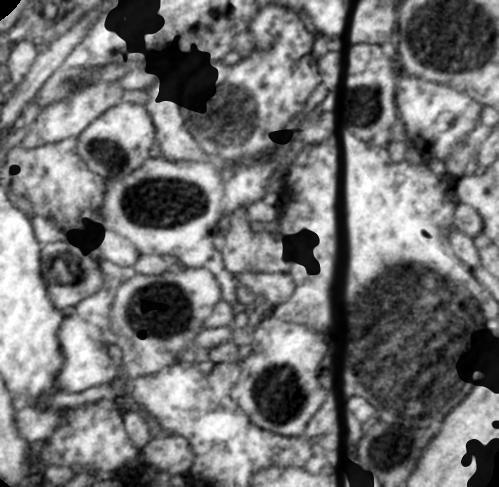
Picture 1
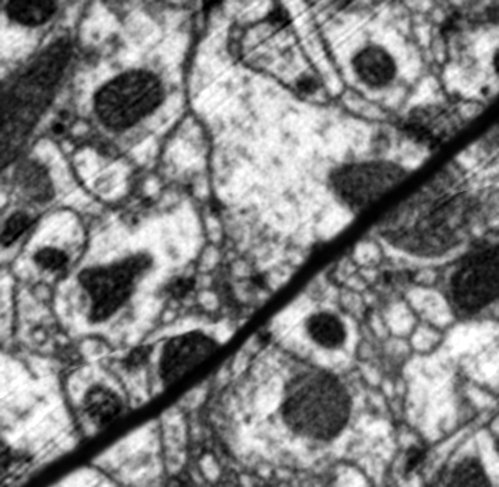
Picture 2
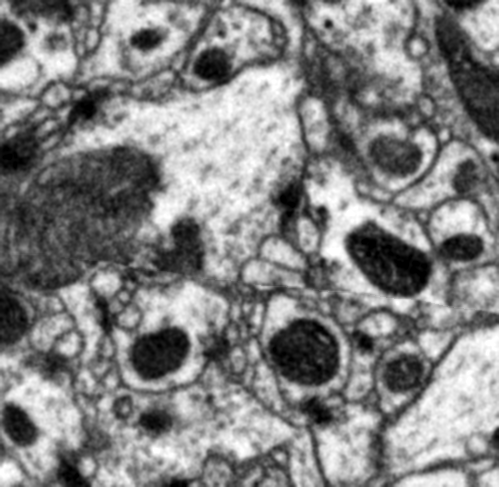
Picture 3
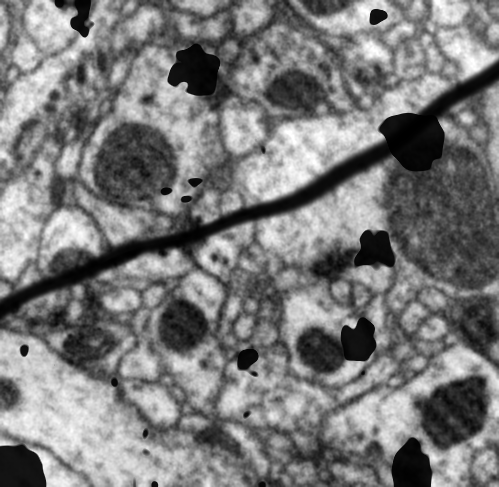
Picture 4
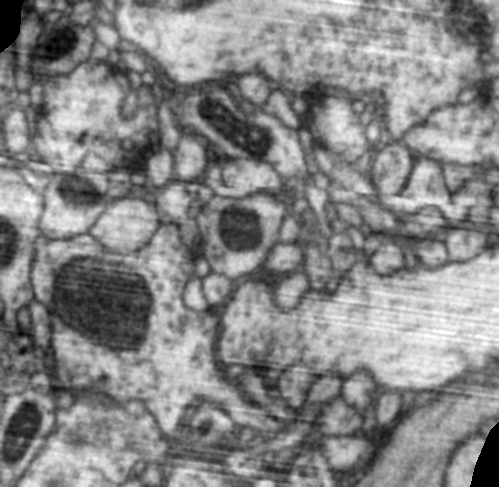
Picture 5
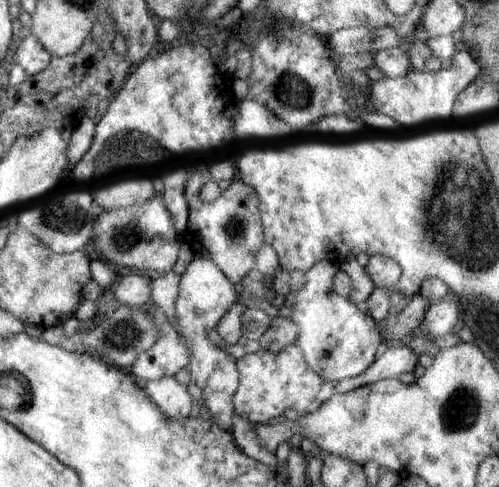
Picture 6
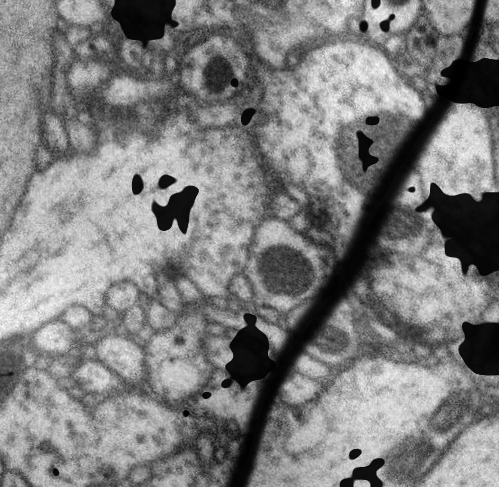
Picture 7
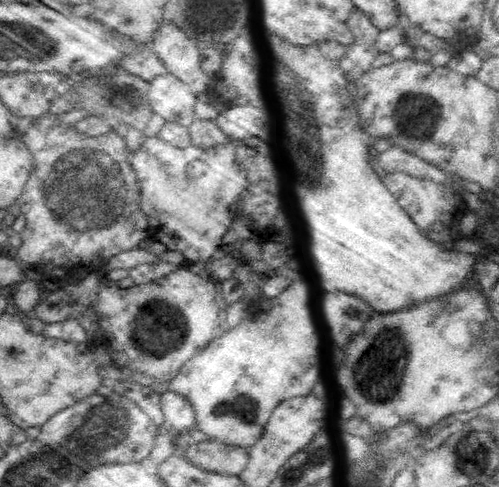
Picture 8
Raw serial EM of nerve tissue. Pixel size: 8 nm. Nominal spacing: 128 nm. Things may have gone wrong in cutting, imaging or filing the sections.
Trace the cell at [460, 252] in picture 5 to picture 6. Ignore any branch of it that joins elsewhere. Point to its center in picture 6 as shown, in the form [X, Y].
[440, 317]

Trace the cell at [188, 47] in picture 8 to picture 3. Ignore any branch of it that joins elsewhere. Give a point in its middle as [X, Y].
[45, 333]

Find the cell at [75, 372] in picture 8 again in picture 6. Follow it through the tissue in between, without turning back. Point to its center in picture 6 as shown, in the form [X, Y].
[173, 399]

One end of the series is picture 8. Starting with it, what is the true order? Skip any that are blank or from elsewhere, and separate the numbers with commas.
8, 2, 3, 1, 4, 6, 7, 5

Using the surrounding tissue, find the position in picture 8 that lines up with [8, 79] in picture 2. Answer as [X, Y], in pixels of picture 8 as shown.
[406, 475]

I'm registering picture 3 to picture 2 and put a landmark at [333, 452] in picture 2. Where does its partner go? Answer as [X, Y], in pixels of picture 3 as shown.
[152, 465]

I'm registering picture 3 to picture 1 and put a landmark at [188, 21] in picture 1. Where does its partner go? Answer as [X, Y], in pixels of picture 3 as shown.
[470, 97]

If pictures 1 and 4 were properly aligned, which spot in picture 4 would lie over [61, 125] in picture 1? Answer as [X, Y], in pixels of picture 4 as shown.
[13, 266]

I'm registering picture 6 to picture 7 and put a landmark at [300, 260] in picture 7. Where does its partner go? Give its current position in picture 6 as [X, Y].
[223, 221]

